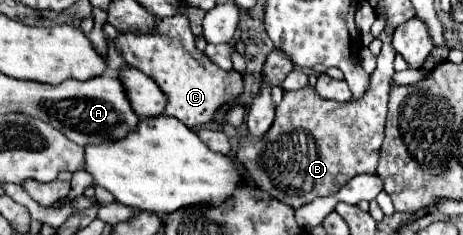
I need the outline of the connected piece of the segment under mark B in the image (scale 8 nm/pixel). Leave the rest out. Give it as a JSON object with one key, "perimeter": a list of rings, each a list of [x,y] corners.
{"perimeter":[[[386,26],[378,40],[382,42],[382,52],[378,56],[378,68],[370,78],[370,90],[364,100],[356,102],[350,100],[346,104],[334,102],[334,100],[324,100],[320,98],[314,88],[302,88],[294,92],[284,92],[282,102],[276,108],[276,118],[274,124],[270,126],[268,134],[262,138],[240,138],[236,158],[246,166],[246,172],[252,180],[252,184],[264,192],[268,192],[272,198],[292,206],[294,210],[310,204],[314,198],[336,194],[348,180],[362,172],[376,172],[378,158],[380,158],[380,146],[384,140],[384,124],[386,124],[386,106],[388,106],[388,92],[390,92],[390,82],[394,76],[394,58],[396,50],[392,46],[392,34],[394,28]]]}

